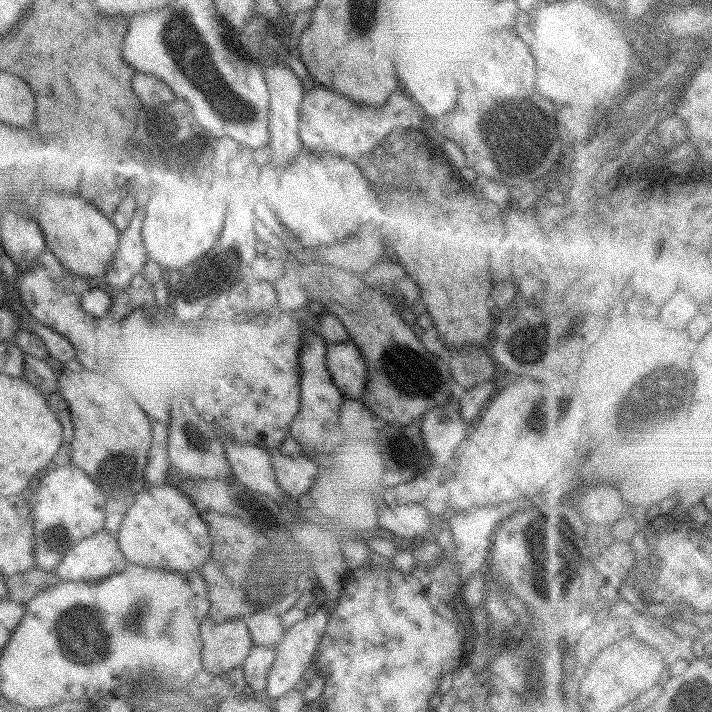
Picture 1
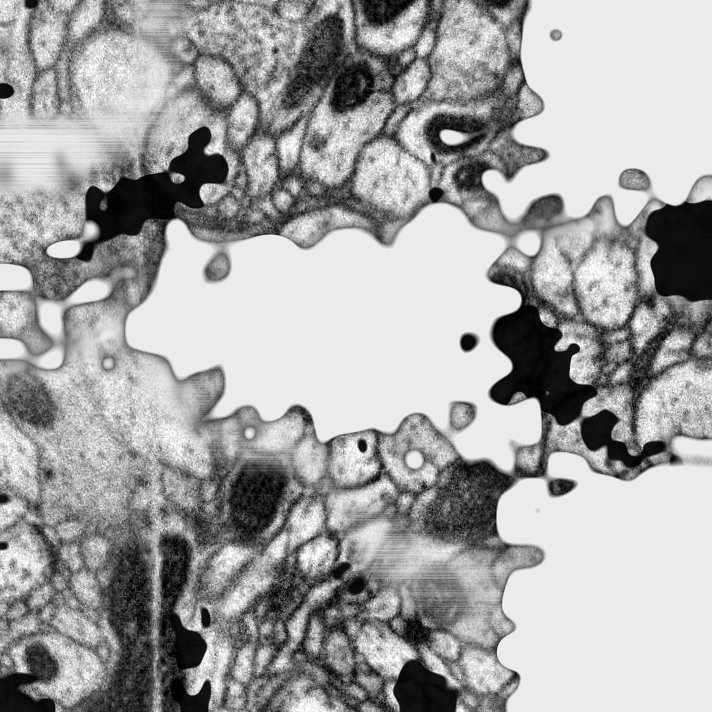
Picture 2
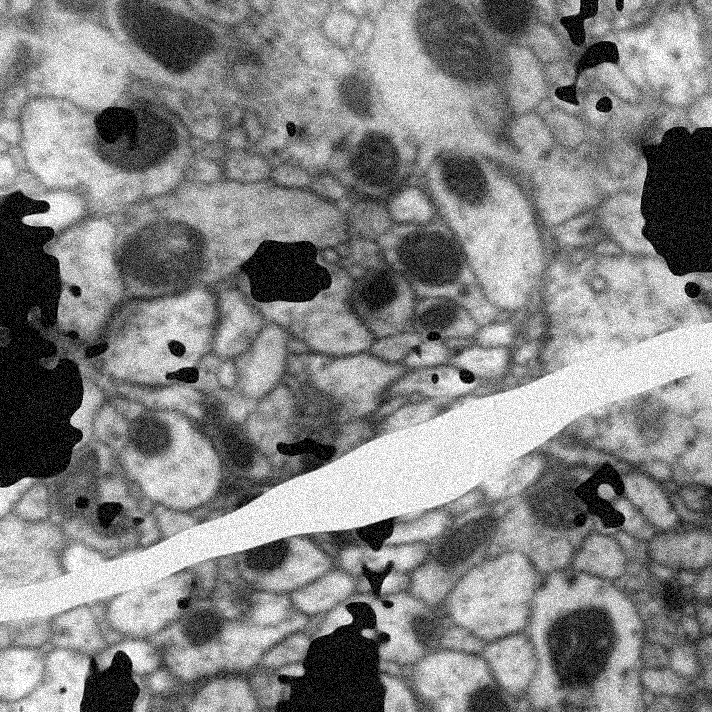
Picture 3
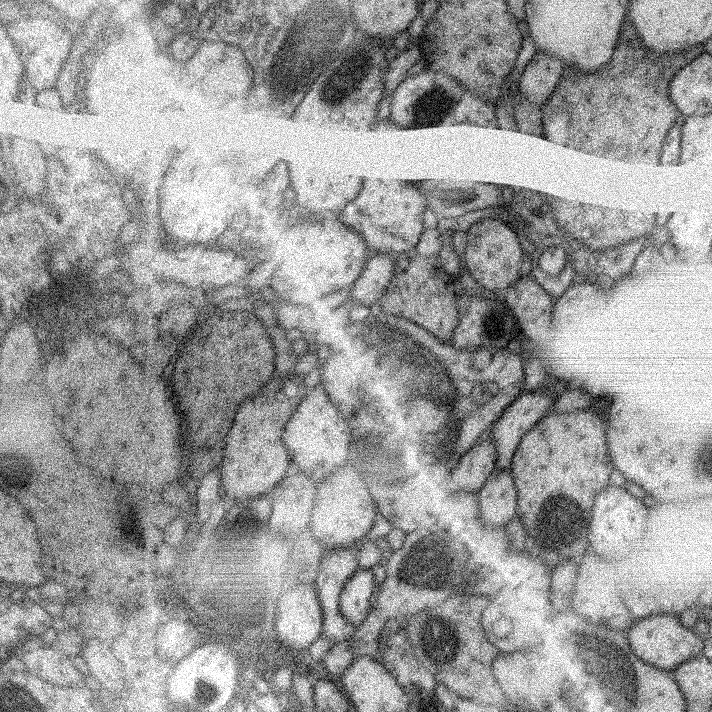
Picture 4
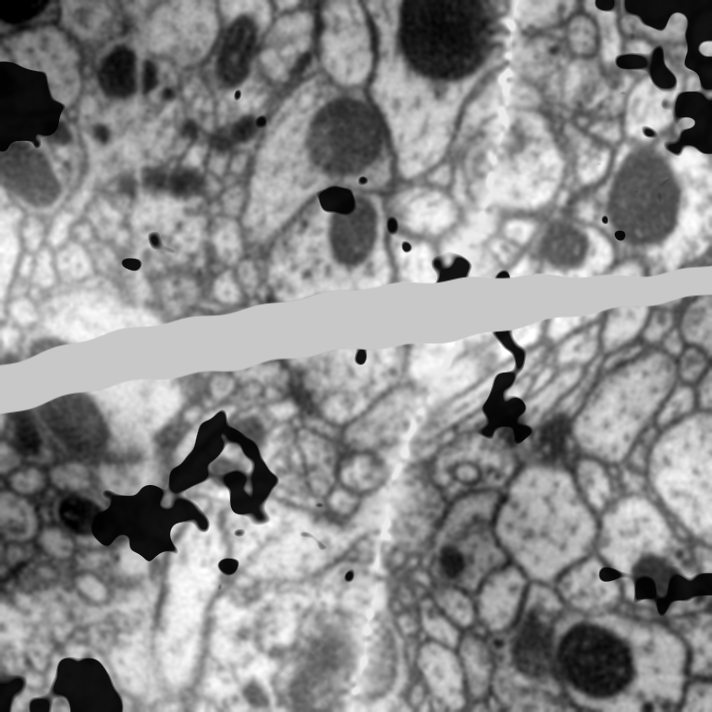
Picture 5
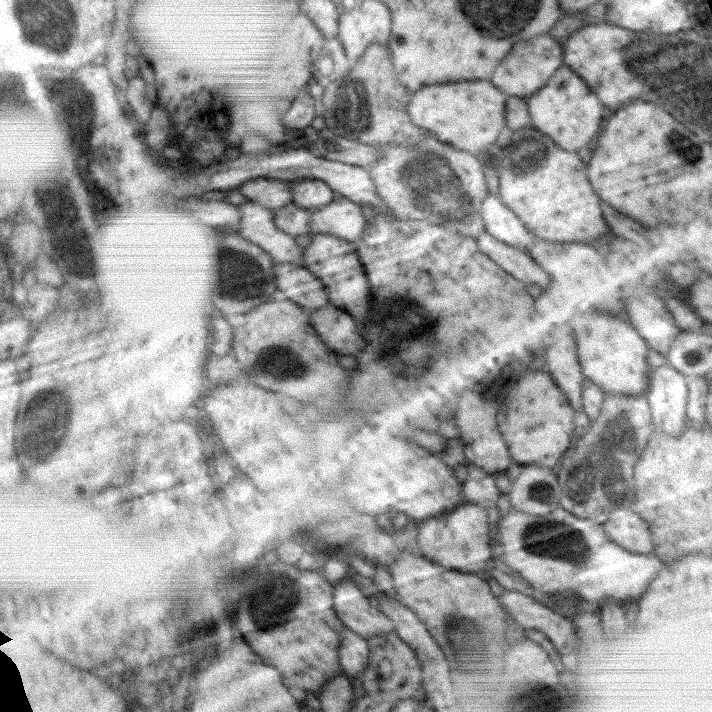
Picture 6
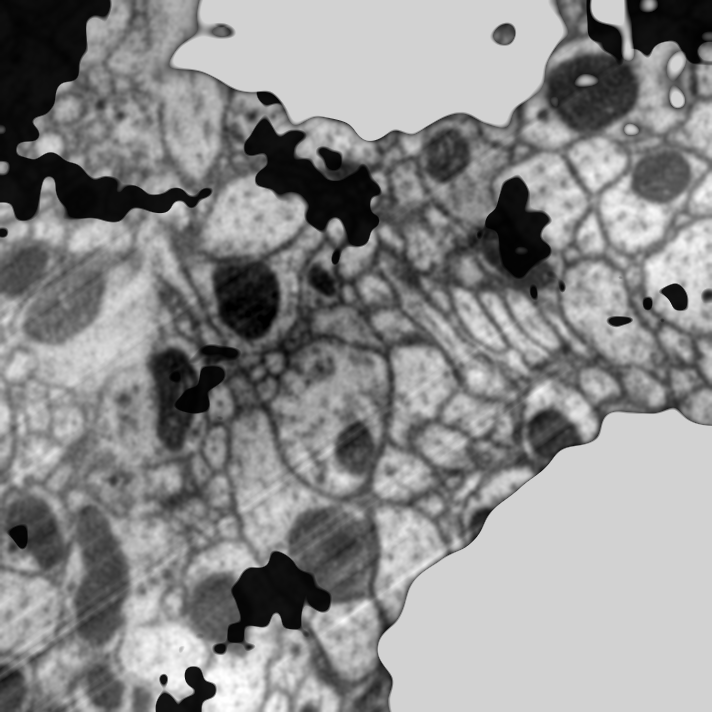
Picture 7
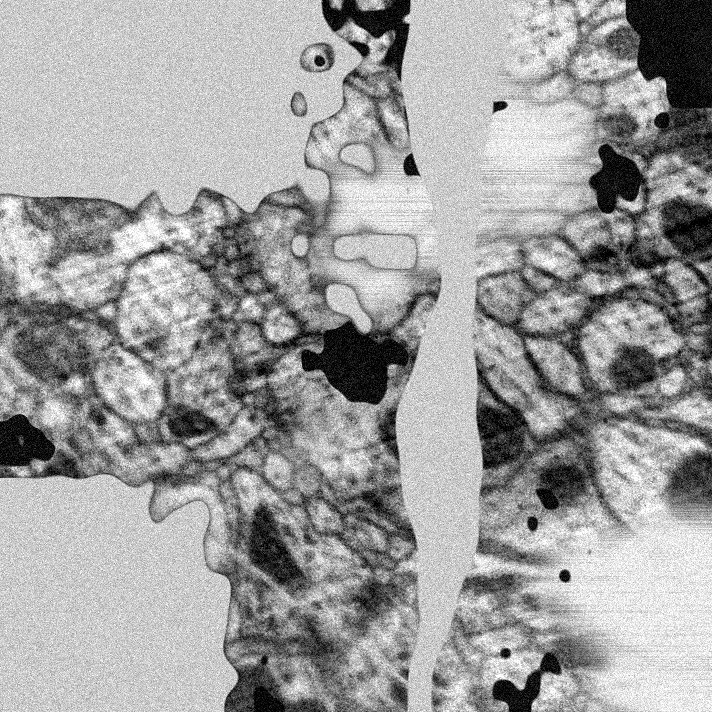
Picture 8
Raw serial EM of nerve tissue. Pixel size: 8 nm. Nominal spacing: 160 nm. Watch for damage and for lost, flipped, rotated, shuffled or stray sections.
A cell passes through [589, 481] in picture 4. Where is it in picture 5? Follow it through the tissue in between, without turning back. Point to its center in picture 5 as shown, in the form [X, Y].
[617, 412]

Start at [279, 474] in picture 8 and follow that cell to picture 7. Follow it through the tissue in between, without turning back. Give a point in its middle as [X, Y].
[223, 406]

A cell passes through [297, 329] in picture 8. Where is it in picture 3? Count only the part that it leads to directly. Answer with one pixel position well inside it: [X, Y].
[481, 363]

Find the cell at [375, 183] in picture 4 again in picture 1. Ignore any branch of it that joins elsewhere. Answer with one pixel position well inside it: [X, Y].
[326, 124]

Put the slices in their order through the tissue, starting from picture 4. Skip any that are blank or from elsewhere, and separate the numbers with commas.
4, 2, 6, 1, 3, 7, 5, 8

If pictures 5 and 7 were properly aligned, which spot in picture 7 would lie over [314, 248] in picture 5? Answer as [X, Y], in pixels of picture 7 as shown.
[316, 449]

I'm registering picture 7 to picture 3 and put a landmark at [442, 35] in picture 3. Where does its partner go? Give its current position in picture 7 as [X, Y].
[55, 308]

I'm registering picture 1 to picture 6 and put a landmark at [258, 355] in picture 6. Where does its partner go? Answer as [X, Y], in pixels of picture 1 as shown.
[441, 388]

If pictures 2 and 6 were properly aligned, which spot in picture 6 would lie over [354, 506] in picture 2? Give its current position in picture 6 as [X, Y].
[299, 213]

